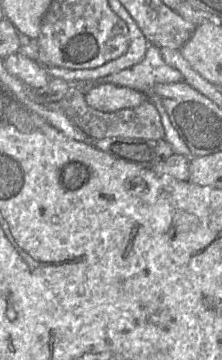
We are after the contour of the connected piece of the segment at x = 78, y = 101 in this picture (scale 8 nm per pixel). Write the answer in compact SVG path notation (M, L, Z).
M71 86L58 103L64 114L92 139L98 140L113 137L164 139L165 130L160 114L150 100L147 99L133 108L121 109L116 112L101 112L87 104L85 93L76 86Z

